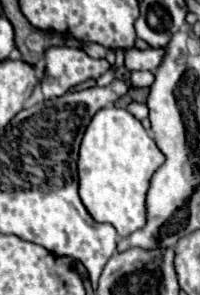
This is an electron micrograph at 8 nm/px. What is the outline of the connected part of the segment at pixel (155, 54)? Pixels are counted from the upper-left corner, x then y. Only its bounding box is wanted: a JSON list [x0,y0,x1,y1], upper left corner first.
[126,48,164,72]

